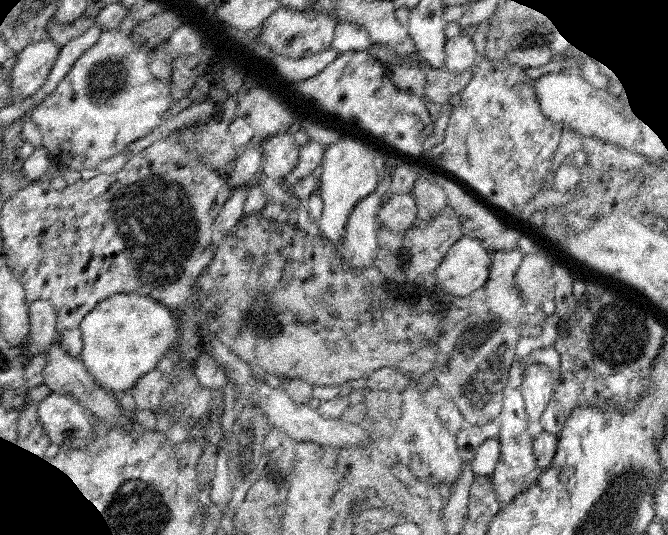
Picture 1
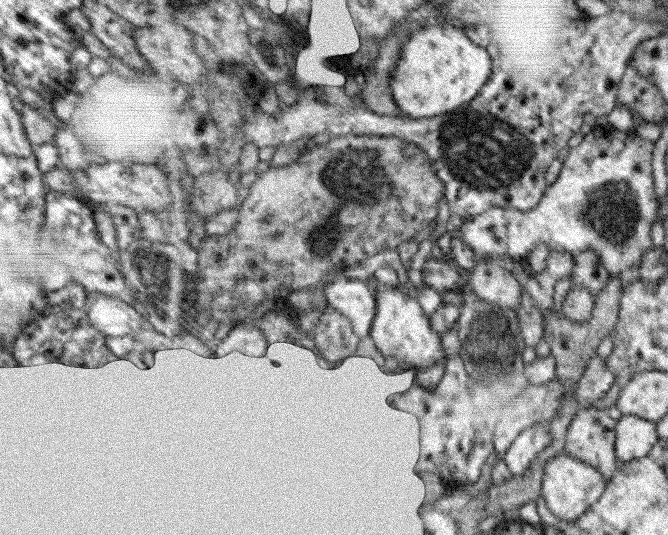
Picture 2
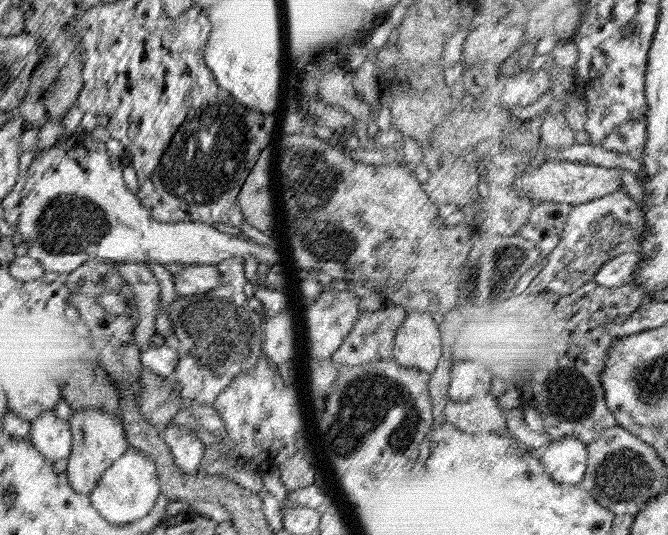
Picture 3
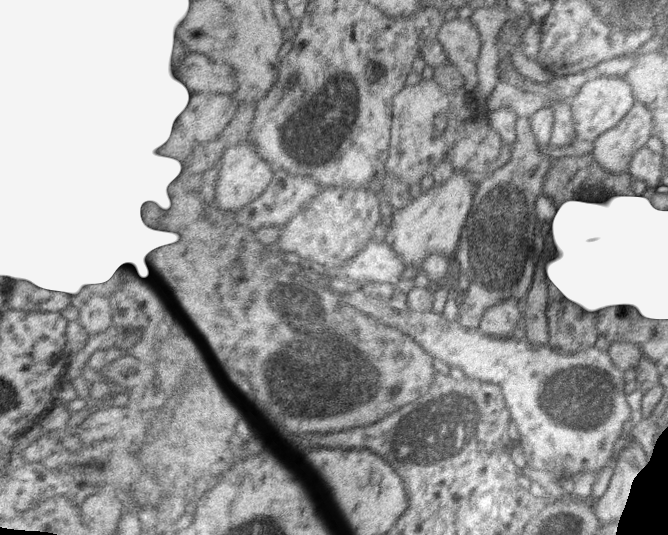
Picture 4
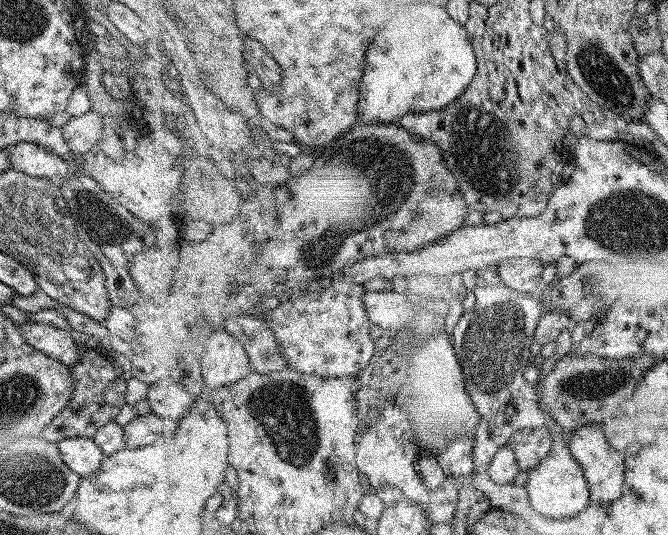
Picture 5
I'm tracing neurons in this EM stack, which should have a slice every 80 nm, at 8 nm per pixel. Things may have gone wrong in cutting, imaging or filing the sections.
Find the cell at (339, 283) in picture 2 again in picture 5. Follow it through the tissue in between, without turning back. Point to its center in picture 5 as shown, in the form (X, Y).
(392, 310)

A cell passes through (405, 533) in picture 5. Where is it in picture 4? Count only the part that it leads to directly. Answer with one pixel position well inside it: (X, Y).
(463, 40)

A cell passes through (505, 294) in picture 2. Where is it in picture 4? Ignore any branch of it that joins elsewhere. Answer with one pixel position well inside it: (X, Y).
(500, 321)

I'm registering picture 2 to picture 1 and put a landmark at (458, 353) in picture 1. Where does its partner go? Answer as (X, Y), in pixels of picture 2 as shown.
(194, 289)

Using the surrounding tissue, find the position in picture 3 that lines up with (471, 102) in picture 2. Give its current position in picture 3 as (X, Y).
(220, 94)

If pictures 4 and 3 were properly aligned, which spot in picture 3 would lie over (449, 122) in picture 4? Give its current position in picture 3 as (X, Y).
(291, 435)

